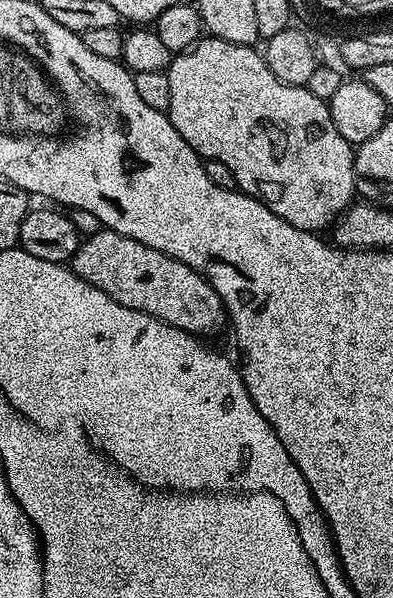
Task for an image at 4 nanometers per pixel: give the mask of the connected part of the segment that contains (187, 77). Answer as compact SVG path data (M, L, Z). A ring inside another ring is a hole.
M205 36L189 50L184 50L182 54L176 55L170 61L167 71L171 80L171 104L167 111L169 119L179 132L179 136L183 136L183 140L187 140L190 148L196 154L201 155L202 159L219 160L229 167L237 181L236 189L240 190L242 194L250 194L252 198L259 200L267 208L271 208L271 212L275 212L275 216L287 220L287 224L291 224L295 228L321 232L324 226L332 227L337 219L350 206L354 205L357 188L357 178L353 175L354 147L347 140L343 140L343 136L339 136L339 128L335 128L335 120L331 120L329 103L319 100L319 96L312 94L308 86L283 84L283 80L279 80L275 76L275 72L271 72L271 68L267 68L264 57L258 51L256 54L255 51L253 46L240 46L231 44L227 40Z

